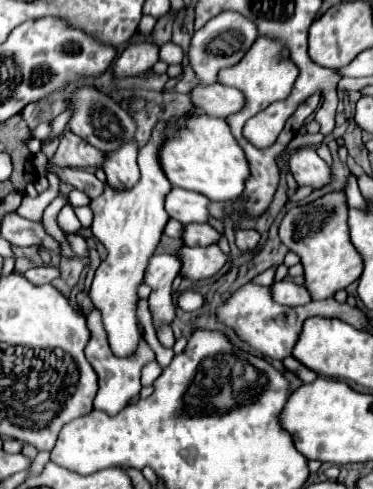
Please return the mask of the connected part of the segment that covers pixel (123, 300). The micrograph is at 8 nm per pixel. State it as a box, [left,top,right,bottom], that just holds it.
[89,108,201,358]

